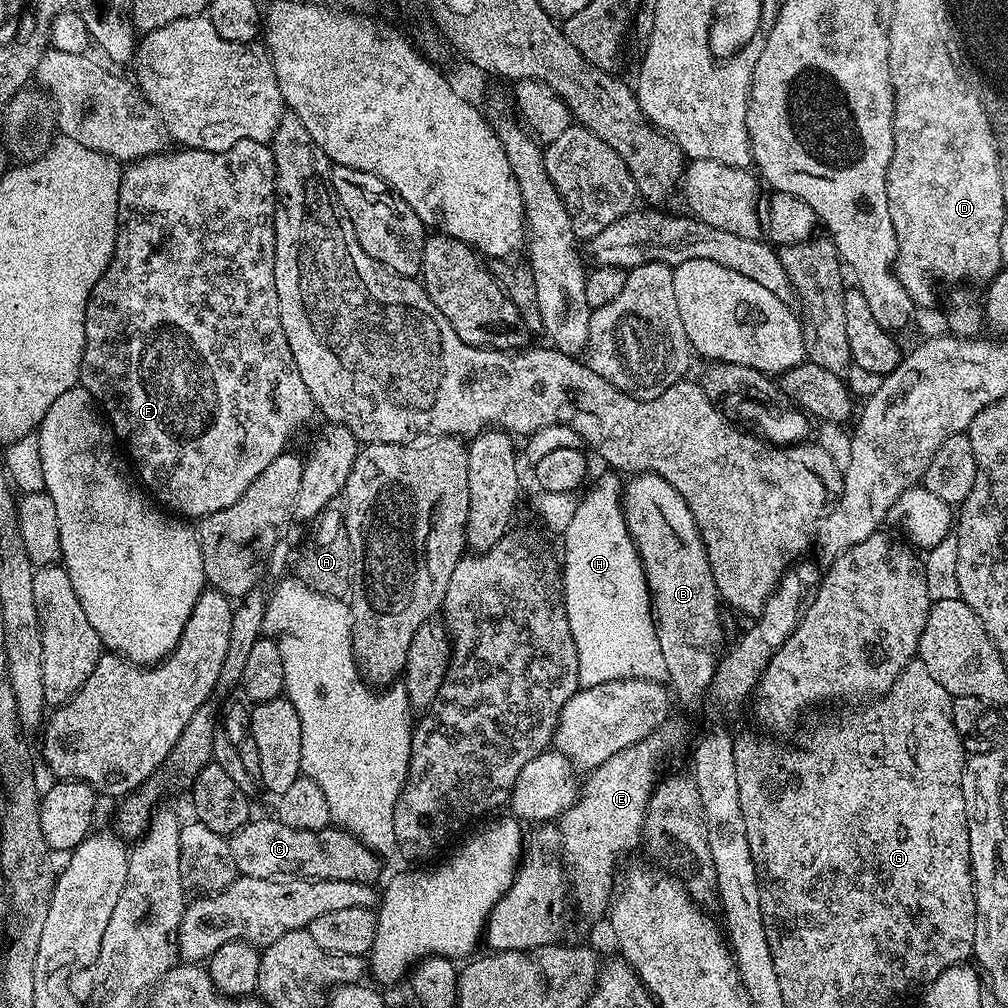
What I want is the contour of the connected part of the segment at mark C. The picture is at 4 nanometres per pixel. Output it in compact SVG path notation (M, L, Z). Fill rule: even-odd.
M253 818L246 826L242 826L237 832L227 837L230 846L230 854L236 863L236 871L241 876L250 878L303 878L305 880L341 880L342 882L362 882L372 884L375 876L380 872L380 864L377 853L370 851L357 836L351 836L343 828L329 826L318 830L298 830L294 826L286 826L281 820L269 818L259 820Z

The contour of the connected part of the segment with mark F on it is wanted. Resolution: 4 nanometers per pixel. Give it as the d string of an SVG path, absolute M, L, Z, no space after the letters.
M243 140L234 142L230 150L221 152L207 152L197 148L176 151L180 152L170 150L165 154L144 156L140 160L131 161L123 169L118 194L116 249L107 270L86 302L86 342L79 383L102 409L127 459L136 463L135 475L139 483L165 509L184 518L203 518L218 510L226 510L226 506L234 506L234 502L246 494L250 482L254 482L254 478L258 478L258 474L262 474L262 470L266 470L266 466L270 466L270 462L274 462L274 458L285 451L287 444L284 443L291 438L296 426L306 421L312 412L314 414L314 405L310 390L306 390L306 382L302 382L302 374L298 374L294 354L290 354L290 342L286 342L286 330L282 330L282 318L278 310L278 290L274 286L274 217L278 197L271 147L262 142Z

